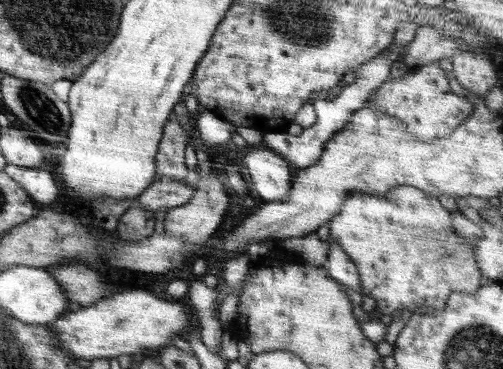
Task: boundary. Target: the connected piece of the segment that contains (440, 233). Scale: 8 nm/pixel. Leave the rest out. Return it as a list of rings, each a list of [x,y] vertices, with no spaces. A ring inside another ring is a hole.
[[[396,186],[384,196],[356,192],[343,200],[338,215],[328,226],[329,241],[338,242],[357,267],[361,295],[374,299],[375,307],[387,319],[398,316],[404,309],[412,314],[440,312],[446,307],[451,293],[463,291],[474,295],[486,282],[478,267],[473,244],[456,233],[450,211],[440,204],[437,197],[417,187]]]

